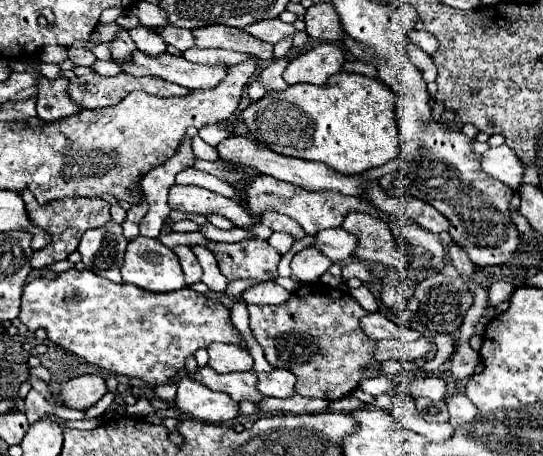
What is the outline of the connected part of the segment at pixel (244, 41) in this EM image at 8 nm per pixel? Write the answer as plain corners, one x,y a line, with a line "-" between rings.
204,26
192,30
196,48
222,48
222,50
234,50
244,54
254,54
260,60
272,60
274,58
274,46
262,40
252,38
250,34
244,34
240,28
230,26

